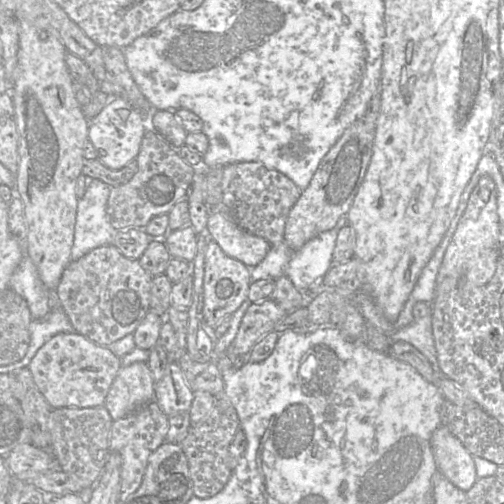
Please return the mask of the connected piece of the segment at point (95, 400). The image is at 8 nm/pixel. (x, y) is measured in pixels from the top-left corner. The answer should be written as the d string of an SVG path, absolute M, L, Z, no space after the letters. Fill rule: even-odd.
M59 333L36 353L28 368L35 385L52 409L104 406L107 393L121 368L120 357L76 333Z

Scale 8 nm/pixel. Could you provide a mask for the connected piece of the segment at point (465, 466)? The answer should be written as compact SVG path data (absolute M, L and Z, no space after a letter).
M440 425L430 438L431 450L438 470L454 486L466 492L477 481L474 457L447 427Z

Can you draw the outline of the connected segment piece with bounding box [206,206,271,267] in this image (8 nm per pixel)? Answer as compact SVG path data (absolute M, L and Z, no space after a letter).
M224 206L210 208L206 226L209 240L215 241L223 252L248 267L259 264L271 244L243 230Z

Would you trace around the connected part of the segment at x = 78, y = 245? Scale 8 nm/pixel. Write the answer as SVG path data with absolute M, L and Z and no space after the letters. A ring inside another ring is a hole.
M89 179L85 194L78 199L71 261L91 250L114 245L118 232L109 221L107 202L111 187L99 179Z

